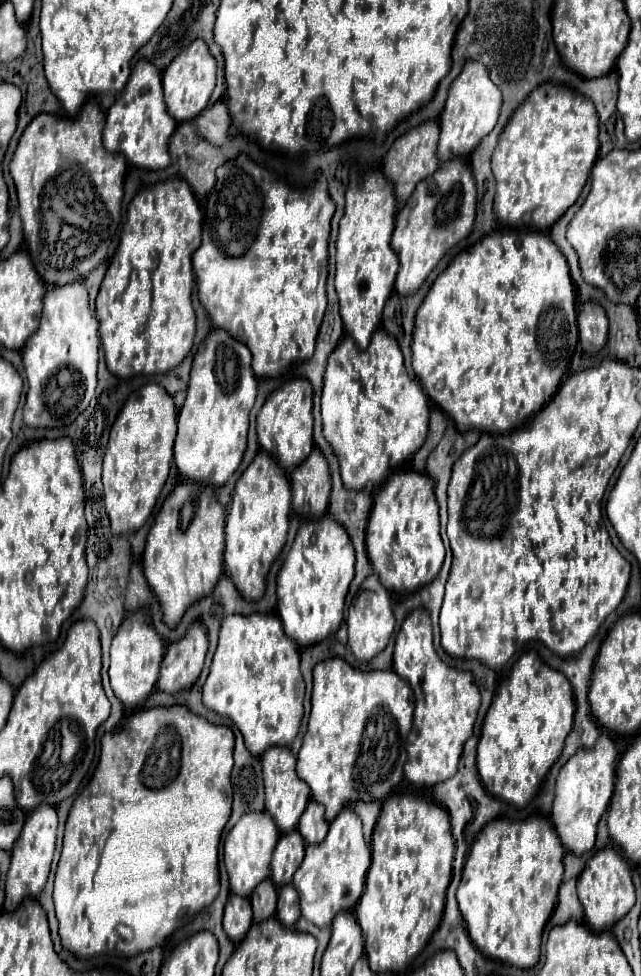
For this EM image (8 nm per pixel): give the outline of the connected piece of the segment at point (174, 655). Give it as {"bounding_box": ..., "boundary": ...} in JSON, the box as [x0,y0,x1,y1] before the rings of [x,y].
{"bounding_box":[157,623,207,695],"boundary":[[[195,623],[189,627],[183,639],[167,647],[157,687],[171,695],[189,689],[203,669],[205,653],[207,653],[205,627],[201,623]]]}

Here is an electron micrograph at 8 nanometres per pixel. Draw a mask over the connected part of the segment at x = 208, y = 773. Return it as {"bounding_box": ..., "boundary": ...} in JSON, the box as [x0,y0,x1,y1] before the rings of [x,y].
{"bounding_box":[55,705,235,959],"boundary":[[[185,705],[175,707],[153,707],[143,709],[127,719],[123,719],[113,731],[105,733],[101,739],[101,759],[99,765],[89,781],[89,785],[79,793],[75,799],[63,837],[63,851],[55,871],[55,911],[59,919],[59,935],[63,947],[71,951],[77,959],[87,959],[101,953],[119,953],[119,955],[139,955],[157,945],[161,945],[173,931],[181,925],[189,923],[203,907],[213,903],[219,893],[219,871],[217,871],[217,855],[219,855],[219,841],[225,823],[231,817],[233,805],[233,787],[231,787],[231,769],[233,769],[233,747],[235,735],[233,729],[227,725],[213,725],[207,719],[191,713]]]}

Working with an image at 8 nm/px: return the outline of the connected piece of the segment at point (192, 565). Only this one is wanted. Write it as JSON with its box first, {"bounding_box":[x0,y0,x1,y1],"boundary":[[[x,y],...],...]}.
{"bounding_box":[143,481,225,627],"boundary":[[[185,481],[175,487],[175,491],[165,499],[161,511],[155,517],[155,523],[147,535],[147,545],[143,551],[143,573],[149,583],[151,593],[159,601],[163,623],[177,627],[185,611],[197,601],[209,595],[217,585],[217,579],[223,575],[223,549],[225,549],[225,511],[215,499],[211,487],[199,487],[193,481]]]}

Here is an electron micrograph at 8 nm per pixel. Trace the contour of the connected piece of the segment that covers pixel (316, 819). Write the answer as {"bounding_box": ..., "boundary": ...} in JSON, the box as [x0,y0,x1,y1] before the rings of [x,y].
{"bounding_box":[299,801,329,845],"boundary":[[[311,801],[305,809],[305,813],[301,815],[301,823],[299,823],[299,833],[305,839],[307,845],[313,843],[321,843],[321,839],[325,839],[329,829],[329,823],[325,823],[323,819],[323,807],[315,801]]]}

